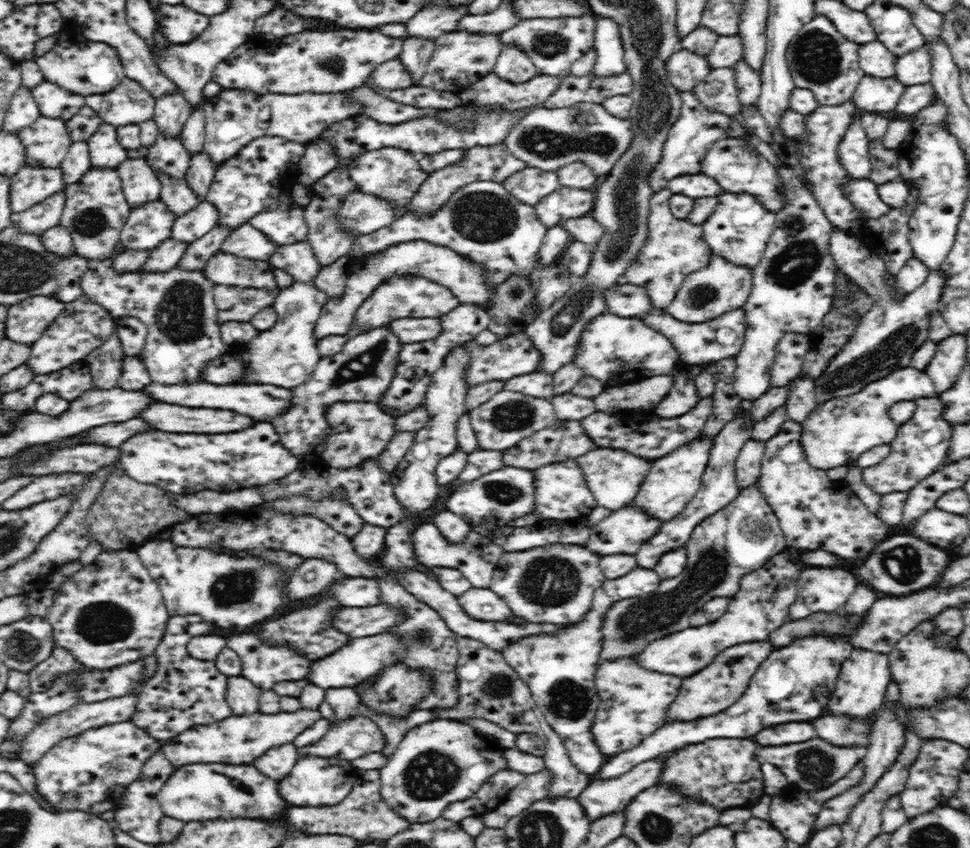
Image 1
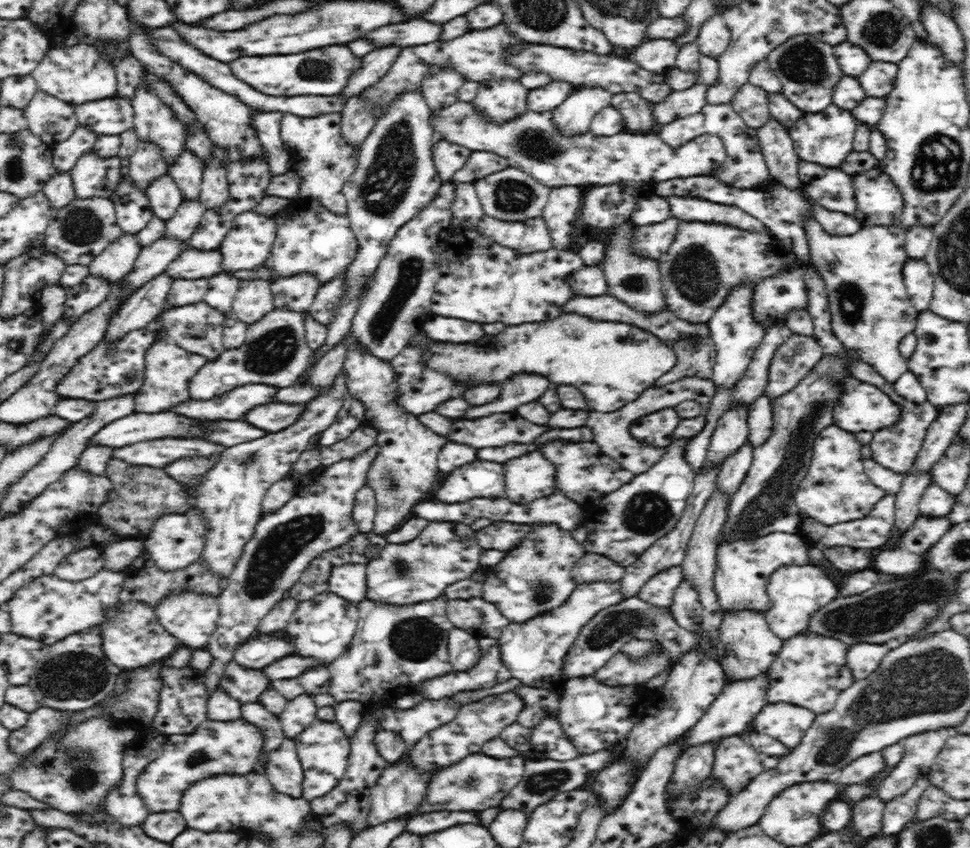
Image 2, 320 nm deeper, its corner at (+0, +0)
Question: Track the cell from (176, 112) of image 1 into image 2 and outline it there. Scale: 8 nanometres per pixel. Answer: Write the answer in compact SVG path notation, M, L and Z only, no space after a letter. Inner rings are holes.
M149 140L140 141L136 152L129 159L130 164L125 172L140 190L147 190L158 176L169 172L170 164L163 160L159 148Z

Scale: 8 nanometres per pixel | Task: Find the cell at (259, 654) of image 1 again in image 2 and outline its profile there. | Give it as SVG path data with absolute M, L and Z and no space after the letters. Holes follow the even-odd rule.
M230 661L226 664L224 676L220 679L221 688L234 700L243 703L258 703L264 686L268 688L268 678L262 670L248 670Z

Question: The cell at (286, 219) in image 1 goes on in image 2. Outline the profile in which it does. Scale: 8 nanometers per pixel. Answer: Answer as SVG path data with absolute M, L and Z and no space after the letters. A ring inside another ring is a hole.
M252 210L235 216L230 225L231 229L218 249L222 255L222 271L232 273L240 270L259 270L263 262L268 260L276 240L275 217L262 216Z

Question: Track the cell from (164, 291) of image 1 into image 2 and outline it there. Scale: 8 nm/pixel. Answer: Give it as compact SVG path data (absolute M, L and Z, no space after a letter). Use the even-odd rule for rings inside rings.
M165 330L156 332L154 344L145 352L145 382L138 396L134 398L136 410L144 414L156 414L160 410L174 408L178 402L188 400L188 382L207 362L207 358L192 354L169 340Z

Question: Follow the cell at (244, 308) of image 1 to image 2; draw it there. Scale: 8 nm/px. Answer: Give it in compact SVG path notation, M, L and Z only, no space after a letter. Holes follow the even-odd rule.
M201 301L187 306L170 307L170 310L162 312L160 318L154 319L153 323L149 324L149 328L155 333L165 330L169 340L173 340L180 348L212 361L227 349L222 344L223 324L226 318L233 318L232 312L224 315L224 313L220 313L220 311Z

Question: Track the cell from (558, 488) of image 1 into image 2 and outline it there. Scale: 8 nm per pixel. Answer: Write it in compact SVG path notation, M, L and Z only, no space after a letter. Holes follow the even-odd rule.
M530 452L504 462L504 476L506 496L512 502L526 504L534 498L558 492L554 486L554 466L546 462L540 452Z

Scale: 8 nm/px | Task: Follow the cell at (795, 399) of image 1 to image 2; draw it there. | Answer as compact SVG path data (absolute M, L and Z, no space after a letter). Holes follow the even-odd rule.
M792 333L773 354L764 395L775 399L794 389L825 355L813 336Z

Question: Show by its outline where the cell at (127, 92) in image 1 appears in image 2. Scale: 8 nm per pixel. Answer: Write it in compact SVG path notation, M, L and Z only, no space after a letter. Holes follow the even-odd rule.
M110 96L104 100L96 100L84 104L73 105L79 125L87 126L98 135L119 135L134 126L134 109L130 98Z

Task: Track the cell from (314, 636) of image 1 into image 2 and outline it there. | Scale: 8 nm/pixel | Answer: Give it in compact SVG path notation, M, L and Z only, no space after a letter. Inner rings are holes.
M256 634L233 652L233 662L244 668L264 668L292 654L292 644L280 636Z

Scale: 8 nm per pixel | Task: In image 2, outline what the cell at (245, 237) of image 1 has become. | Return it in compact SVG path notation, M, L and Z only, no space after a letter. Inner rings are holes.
M188 248L166 266L165 272L174 281L208 279L222 272L222 255L218 249L204 252Z

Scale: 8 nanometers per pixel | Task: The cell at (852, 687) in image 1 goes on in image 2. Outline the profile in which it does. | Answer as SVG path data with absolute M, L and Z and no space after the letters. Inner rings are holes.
M890 639L885 643L861 642L849 646L846 665L854 680L866 678L880 666L888 652L903 643L902 639Z

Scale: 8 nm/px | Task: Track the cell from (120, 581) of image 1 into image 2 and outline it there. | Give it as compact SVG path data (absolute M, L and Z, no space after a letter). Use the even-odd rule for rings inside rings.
M126 600L118 602L104 610L104 622L96 627L100 629L102 650L113 665L123 670L148 667L171 655L181 642L172 636L158 621L154 608L145 602Z

